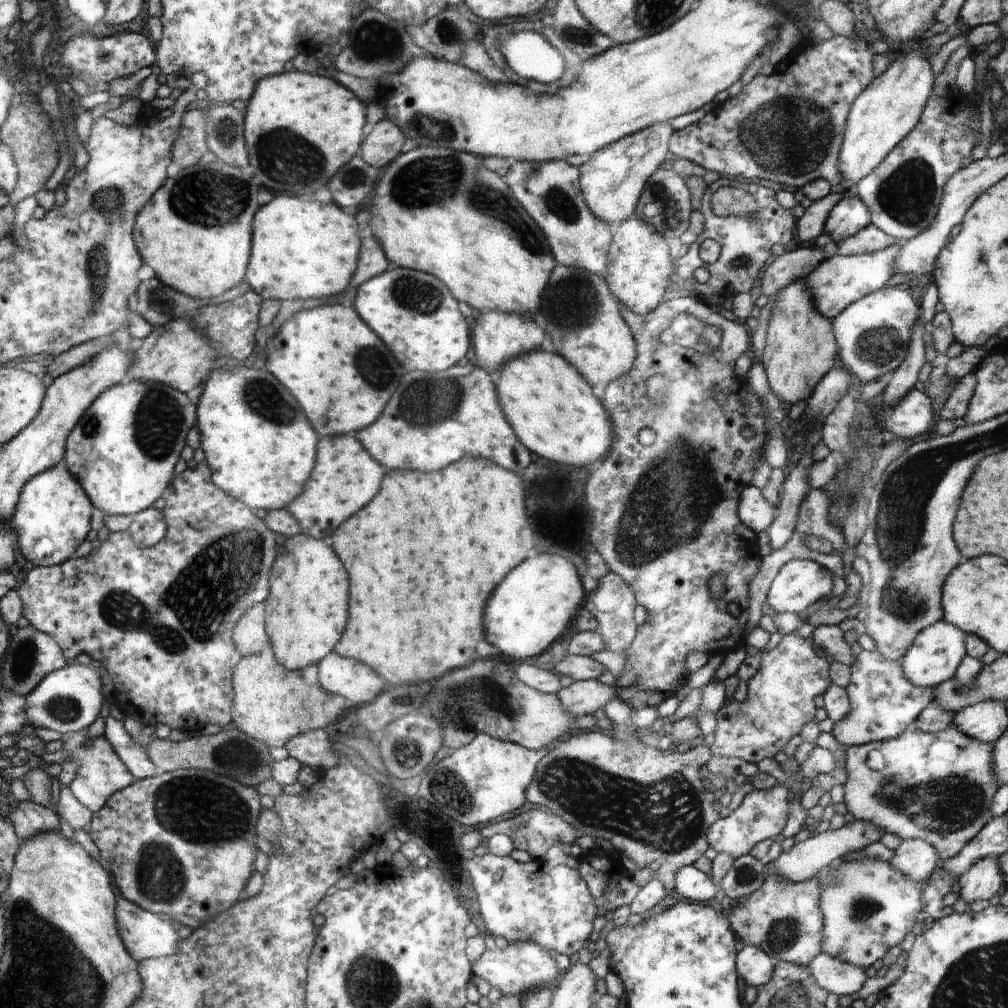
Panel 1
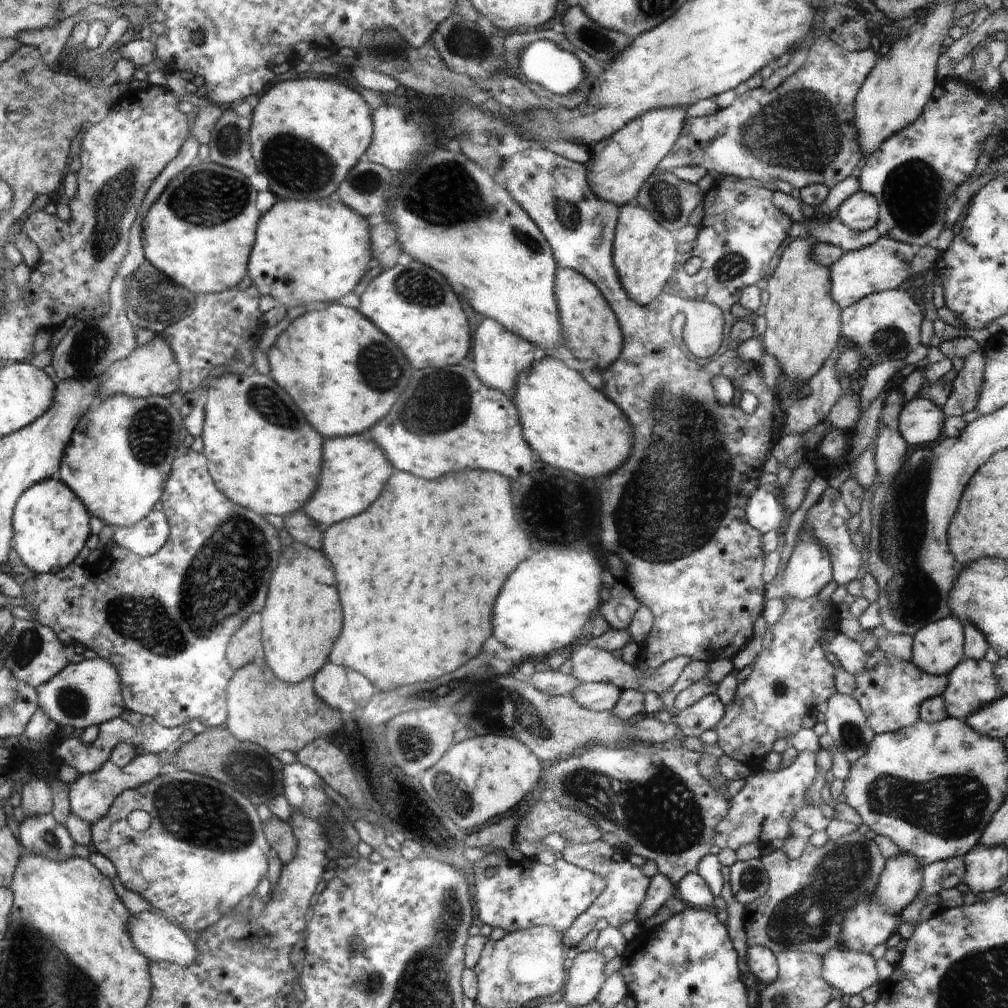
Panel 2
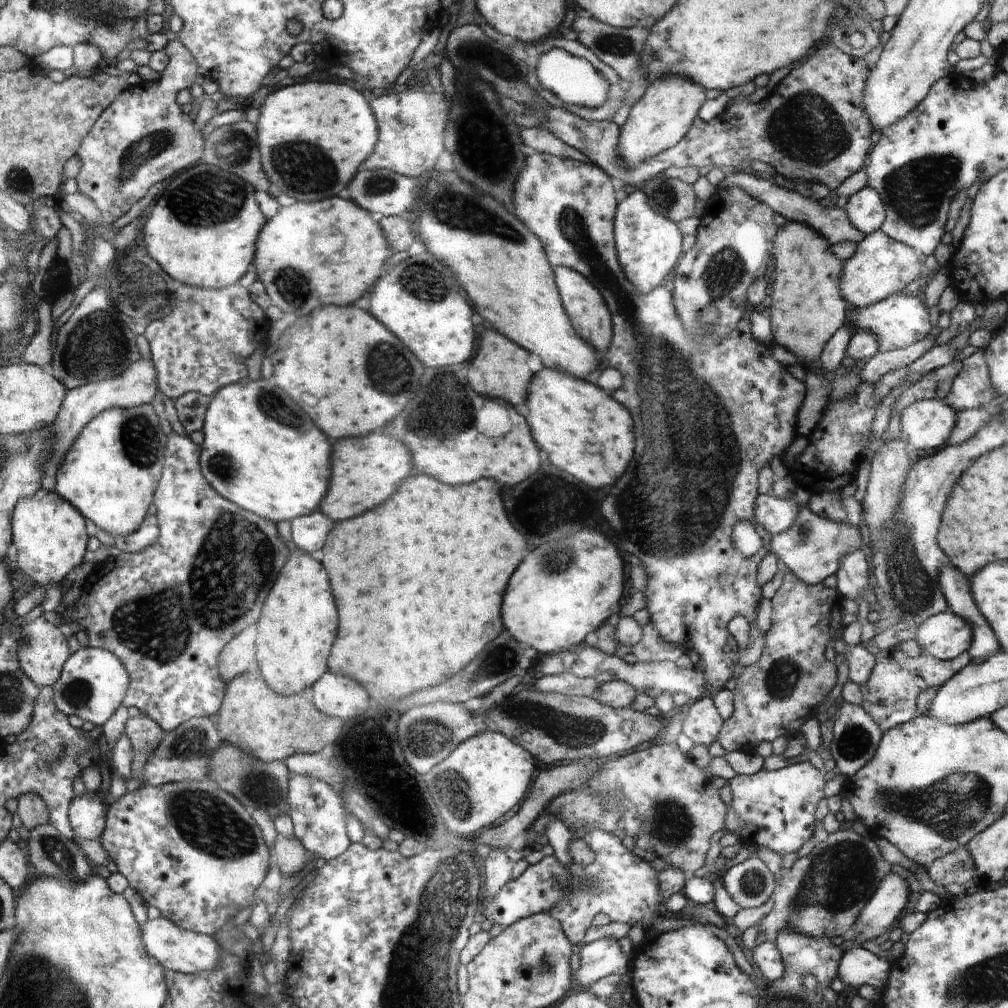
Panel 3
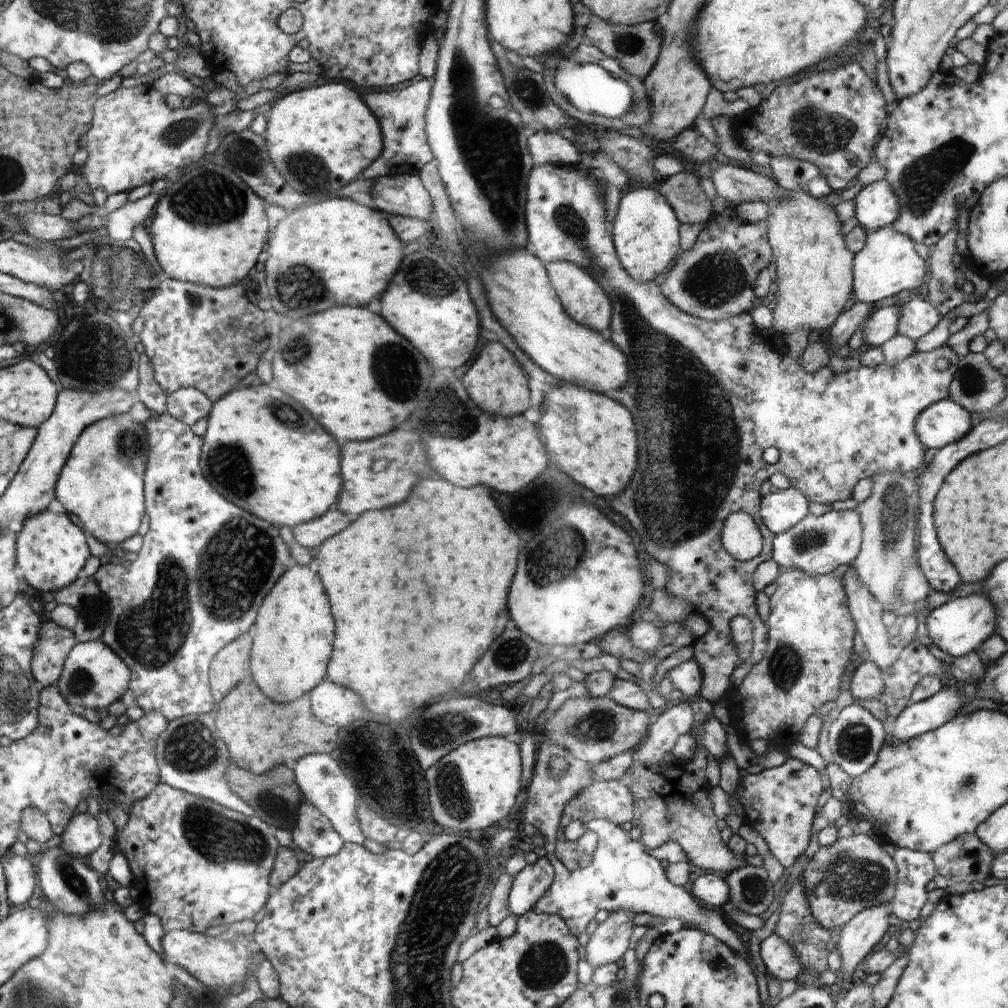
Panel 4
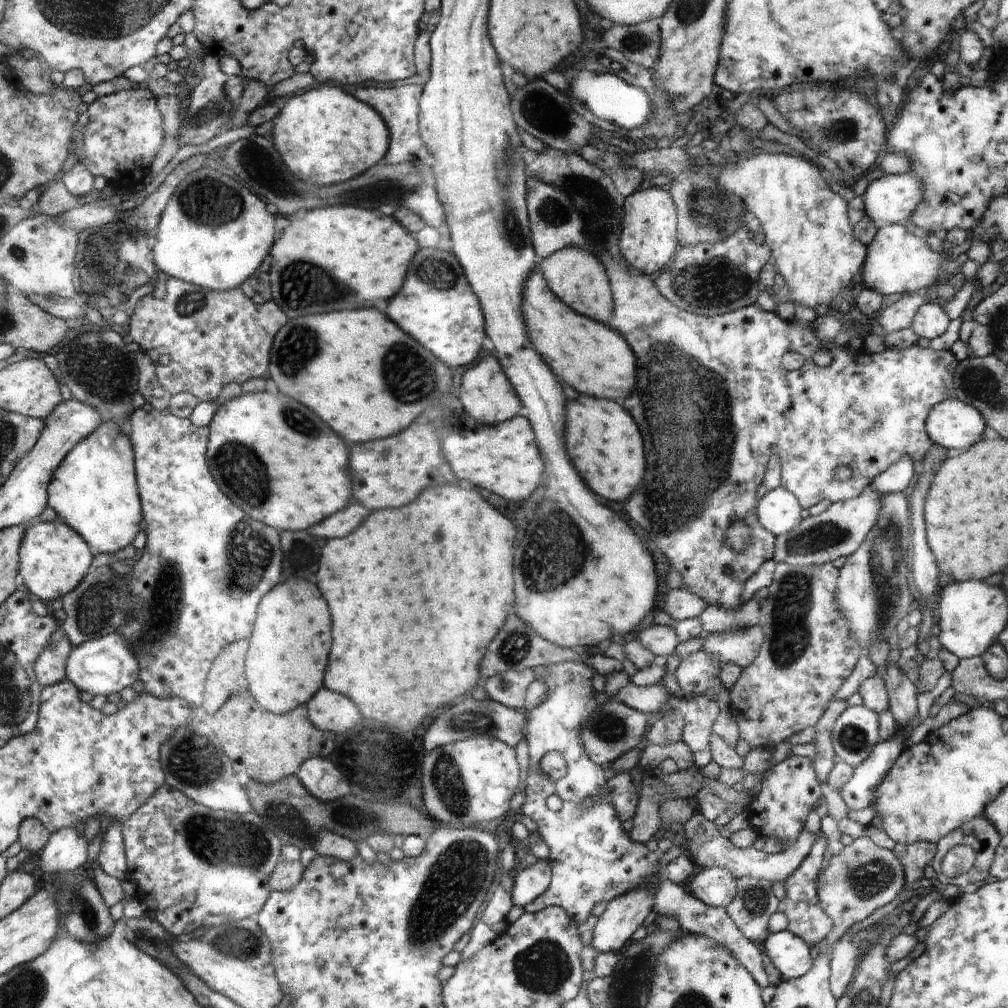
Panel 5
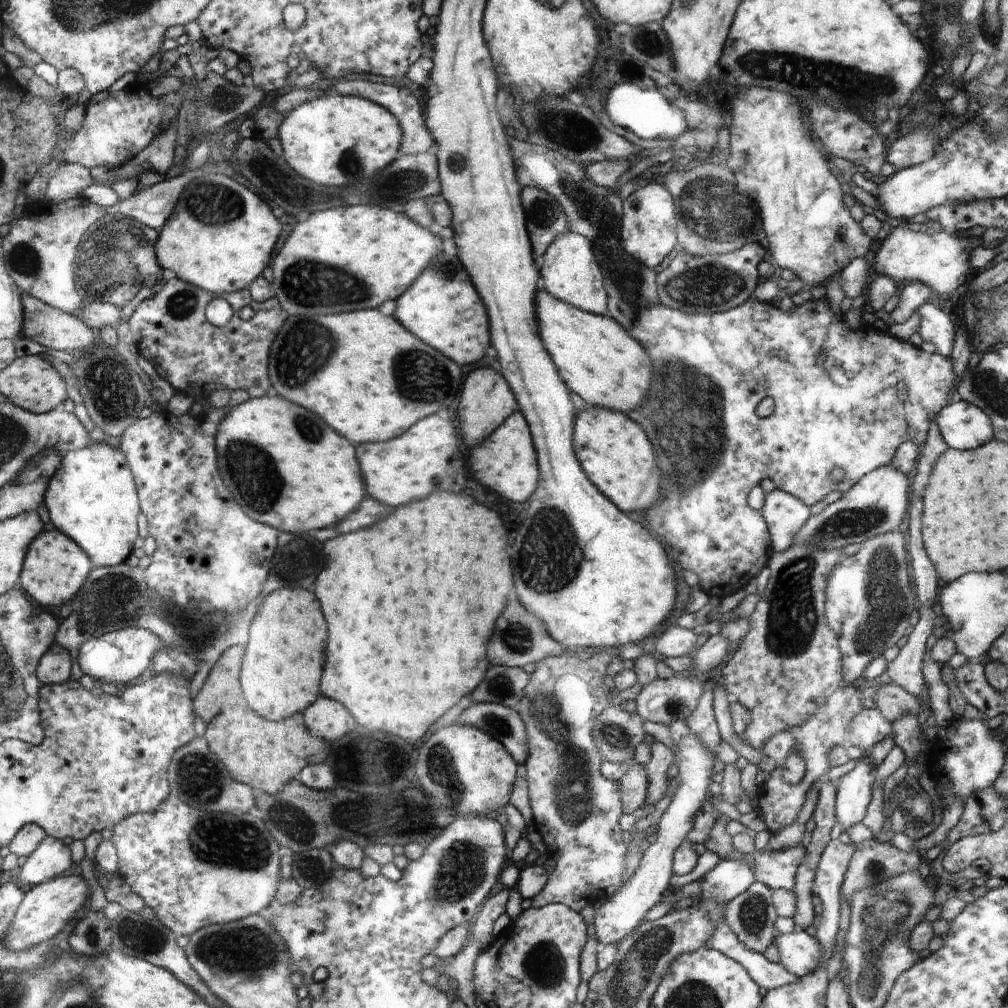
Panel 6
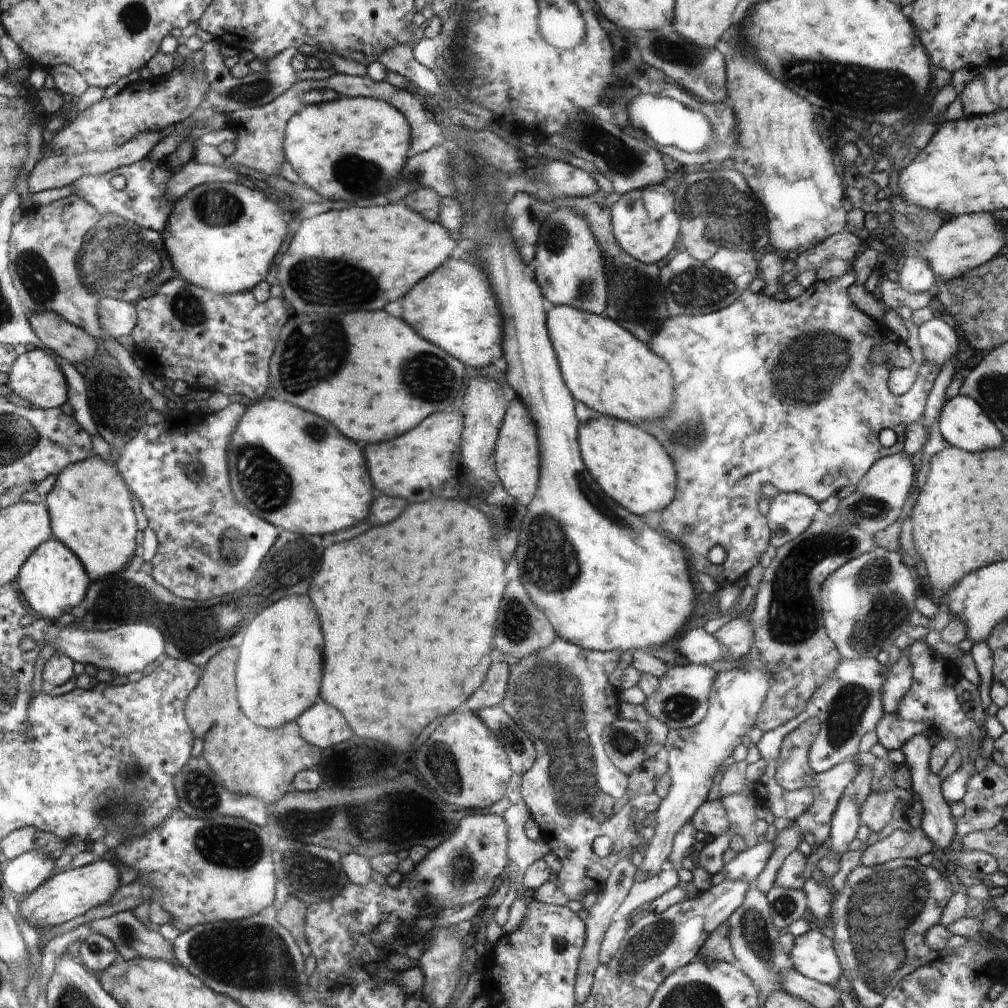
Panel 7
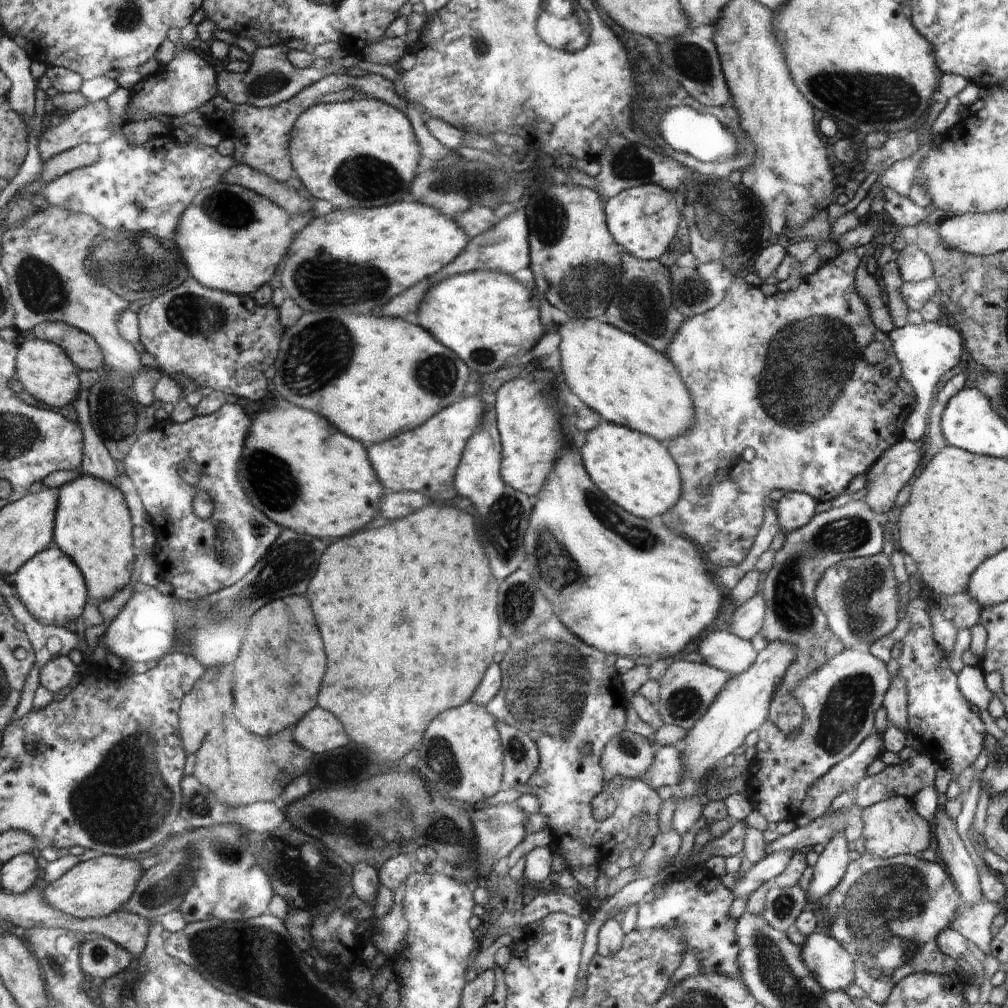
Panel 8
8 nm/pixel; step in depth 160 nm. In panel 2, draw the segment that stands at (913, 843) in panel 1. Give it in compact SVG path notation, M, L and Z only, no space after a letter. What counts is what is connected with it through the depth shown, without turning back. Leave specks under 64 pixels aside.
M898 853L887 860L887 866L883 868L882 878L879 879L875 888L875 896L879 903L882 903L888 910L900 914L903 908L912 904L918 896L923 885L923 869L917 858L910 853Z

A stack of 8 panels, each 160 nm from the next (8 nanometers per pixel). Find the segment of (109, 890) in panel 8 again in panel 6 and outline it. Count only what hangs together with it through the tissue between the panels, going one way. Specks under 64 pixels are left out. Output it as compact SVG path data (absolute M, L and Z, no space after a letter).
M80 874L59 876L36 887L27 888L22 906L10 927L9 944L6 944L6 947L13 951L27 951L39 947L46 940L50 941L50 938L56 936L64 928L64 924L78 912L78 908L86 900L86 894L88 886L80 878Z

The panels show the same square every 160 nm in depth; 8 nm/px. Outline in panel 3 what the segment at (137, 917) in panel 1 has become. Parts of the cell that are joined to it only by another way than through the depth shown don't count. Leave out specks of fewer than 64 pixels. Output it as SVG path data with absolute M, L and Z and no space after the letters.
M158 917L143 923L143 943L152 958L155 958L165 968L179 973L194 974L210 971L220 964L222 954L220 945L214 937L203 935L185 928L178 928L171 920Z

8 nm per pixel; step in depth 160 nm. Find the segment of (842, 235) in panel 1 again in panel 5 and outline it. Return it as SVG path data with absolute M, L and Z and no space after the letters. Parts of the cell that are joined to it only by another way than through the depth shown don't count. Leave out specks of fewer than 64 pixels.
M910 172L873 180L862 195L865 214L874 222L904 223L922 202L923 184Z

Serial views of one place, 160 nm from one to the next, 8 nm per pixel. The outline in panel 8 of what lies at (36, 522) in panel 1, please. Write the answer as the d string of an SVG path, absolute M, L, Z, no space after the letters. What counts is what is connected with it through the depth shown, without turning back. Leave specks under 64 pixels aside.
M54 542L24 563L17 574L14 587L28 612L36 620L41 620L42 624L47 625L72 626L76 618L82 616L86 602L90 601L86 578L82 578L78 565Z

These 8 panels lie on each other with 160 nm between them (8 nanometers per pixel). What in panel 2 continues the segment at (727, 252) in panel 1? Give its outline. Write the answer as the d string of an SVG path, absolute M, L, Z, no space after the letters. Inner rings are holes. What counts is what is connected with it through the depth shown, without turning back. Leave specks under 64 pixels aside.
M716 179L715 186L704 197L704 219L699 224L699 231L692 250L681 255L677 265L675 283L684 290L691 299L704 298L716 304L722 310L726 323L726 340L737 319L730 309L738 303L743 291L768 274L768 264L774 252L788 238L788 230L792 226L791 217L782 212L772 202L773 192L753 186L746 180ZM698 256L702 258L702 268L695 275L684 272L686 258Z

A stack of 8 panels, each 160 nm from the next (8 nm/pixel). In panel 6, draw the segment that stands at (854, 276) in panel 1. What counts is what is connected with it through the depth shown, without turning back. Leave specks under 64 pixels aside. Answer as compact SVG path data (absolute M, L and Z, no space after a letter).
M895 223L891 233L875 254L871 266L872 274L886 275L899 286L902 286L906 279L908 282L924 283L938 295L954 294L957 288L967 285L967 272L970 270L969 254L972 250L968 248L970 239L958 239L941 229L931 231L930 234L918 234L911 231L906 223Z

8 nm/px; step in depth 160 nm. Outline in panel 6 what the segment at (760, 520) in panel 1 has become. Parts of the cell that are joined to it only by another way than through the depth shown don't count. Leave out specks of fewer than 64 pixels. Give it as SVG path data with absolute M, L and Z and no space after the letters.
M780 489L765 494L764 506L759 511L767 520L777 553L786 551L794 543L796 534L812 516L809 506L800 498Z

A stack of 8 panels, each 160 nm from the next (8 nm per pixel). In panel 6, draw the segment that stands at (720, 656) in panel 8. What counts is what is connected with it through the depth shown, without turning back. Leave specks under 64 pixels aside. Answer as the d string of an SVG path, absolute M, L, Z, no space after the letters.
M670 626L656 638L654 648L663 656L690 656L696 650L698 630L685 629L681 626Z

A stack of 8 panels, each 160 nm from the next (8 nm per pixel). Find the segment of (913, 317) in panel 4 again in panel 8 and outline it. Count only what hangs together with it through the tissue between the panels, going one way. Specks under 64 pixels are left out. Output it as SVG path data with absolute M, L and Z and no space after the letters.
M940 320L923 321L919 325L908 323L891 330L888 336L891 338L896 358L901 364L901 376L910 383L910 386L917 386L915 407L907 416L902 432L906 439L918 443L925 439L924 432L929 423L929 412L935 403L932 401L935 395L931 390L932 384L939 380L944 381L944 376L948 376L948 372L952 372L954 366L967 361L963 338L956 328L940 323Z

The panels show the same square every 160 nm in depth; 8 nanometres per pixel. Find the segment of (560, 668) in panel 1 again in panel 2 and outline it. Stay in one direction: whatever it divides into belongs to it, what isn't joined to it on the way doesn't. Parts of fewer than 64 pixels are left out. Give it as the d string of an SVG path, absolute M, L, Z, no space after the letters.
M581 643L572 654L572 672L581 683L612 683L619 689L633 688L639 690L644 694L648 691L660 692L669 690L670 687L678 680L678 676L692 659L690 657L680 655L675 659L669 660L662 666L659 666L654 673L643 673L636 665L628 664L623 659L618 659L612 655L611 652L605 650L598 650L587 643Z

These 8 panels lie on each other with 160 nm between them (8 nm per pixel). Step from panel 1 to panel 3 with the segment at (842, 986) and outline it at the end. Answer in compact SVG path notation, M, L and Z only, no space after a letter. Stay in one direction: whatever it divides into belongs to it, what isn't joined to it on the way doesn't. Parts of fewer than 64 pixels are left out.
M846 945L838 956L839 979L844 985L860 987L870 984L884 987L890 964L861 946Z

